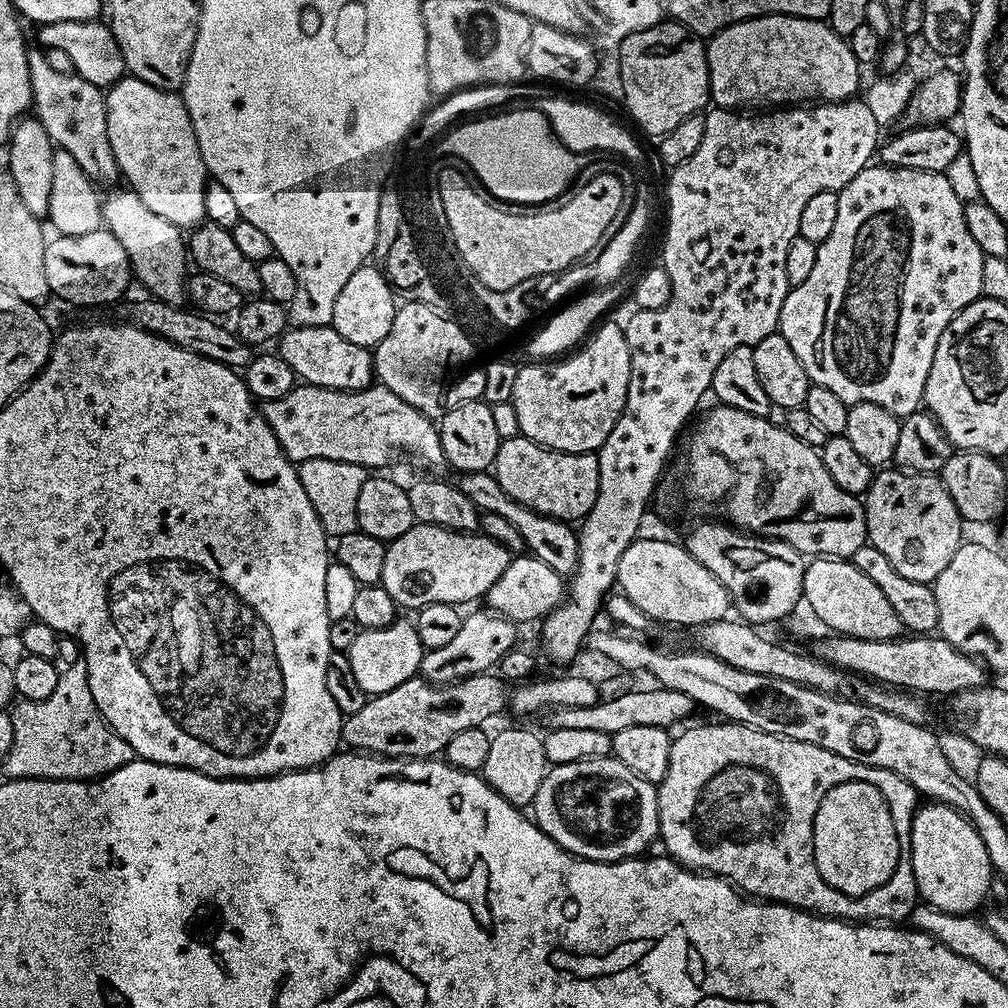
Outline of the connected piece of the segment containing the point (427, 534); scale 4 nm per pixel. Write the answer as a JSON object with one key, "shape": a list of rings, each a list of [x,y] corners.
{"shape":[[[415,523],[406,534],[386,547],[380,587],[394,598],[401,609],[418,610],[430,602],[465,606],[471,600],[487,597],[490,586],[498,582],[502,570],[512,561],[513,553],[494,538],[476,532],[452,532],[437,524]]]}

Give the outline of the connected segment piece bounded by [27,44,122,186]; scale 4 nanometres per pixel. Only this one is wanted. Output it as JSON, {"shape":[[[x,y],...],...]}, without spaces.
{"shape":[[[36,44],[28,45],[27,66],[30,69],[33,109],[53,145],[72,154],[78,166],[81,166],[83,172],[92,179],[93,184],[119,185],[116,183],[121,183],[122,177],[107,142],[103,89],[94,86],[92,82],[87,82],[72,71],[54,70],[46,60],[45,51]]]}

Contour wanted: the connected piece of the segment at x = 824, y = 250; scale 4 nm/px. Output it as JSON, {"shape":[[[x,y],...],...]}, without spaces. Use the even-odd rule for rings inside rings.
{"shape":[[[869,166],[863,168],[845,188],[840,189],[838,219],[834,222],[834,230],[830,230],[830,238],[818,245],[818,259],[814,261],[814,270],[806,278],[806,282],[789,287],[788,297],[786,302],[782,302],[780,315],[779,335],[784,336],[786,342],[790,342],[790,350],[798,354],[798,362],[802,362],[812,384],[826,386],[826,390],[838,394],[838,398],[842,398],[842,402],[849,406],[874,402],[874,406],[882,406],[890,410],[890,414],[901,418],[909,416],[921,407],[926,378],[930,374],[930,362],[934,362],[934,350],[938,350],[938,338],[942,338],[946,326],[950,326],[950,322],[961,310],[981,299],[984,291],[982,266],[985,254],[978,242],[974,242],[974,237],[966,226],[964,206],[965,201],[960,200],[958,194],[954,194],[943,172]]]}

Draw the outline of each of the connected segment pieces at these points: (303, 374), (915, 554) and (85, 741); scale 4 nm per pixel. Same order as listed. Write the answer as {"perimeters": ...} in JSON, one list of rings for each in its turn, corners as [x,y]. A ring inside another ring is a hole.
{"perimeters":[[[[289,327],[278,341],[278,353],[305,384],[333,388],[339,392],[357,392],[369,387],[374,380],[374,356],[354,342],[346,342],[332,327]]],[[[888,470],[873,475],[872,484],[862,500],[868,527],[867,543],[882,550],[886,562],[890,562],[902,578],[931,585],[938,574],[946,570],[962,543],[960,535],[965,525],[954,506],[954,498],[950,498],[939,475],[911,470],[884,471]]],[[[69,664],[61,671],[54,694],[45,700],[20,700],[11,709],[14,746],[2,761],[4,776],[10,780],[94,780],[134,758],[130,742],[123,740],[105,722],[90,694],[88,667]]]]}

